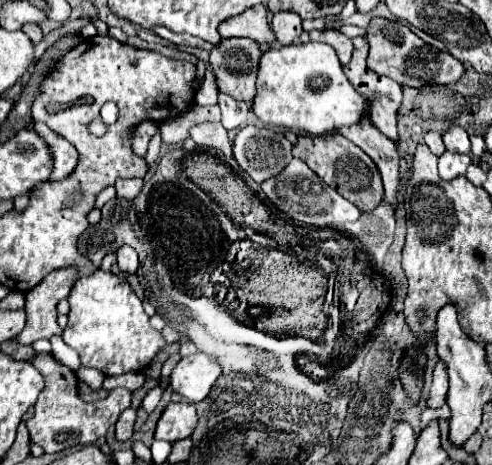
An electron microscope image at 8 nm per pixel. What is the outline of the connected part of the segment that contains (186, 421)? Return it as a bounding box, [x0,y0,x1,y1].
[154,403,198,441]

